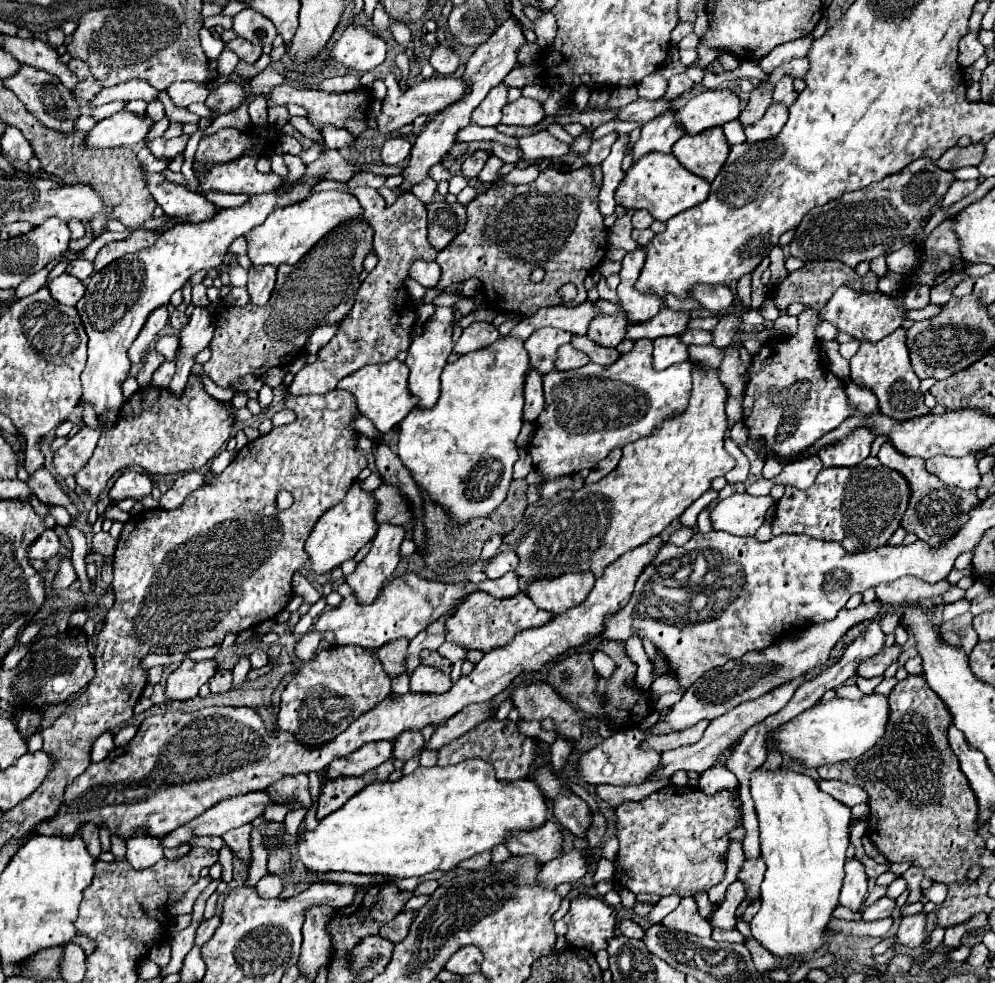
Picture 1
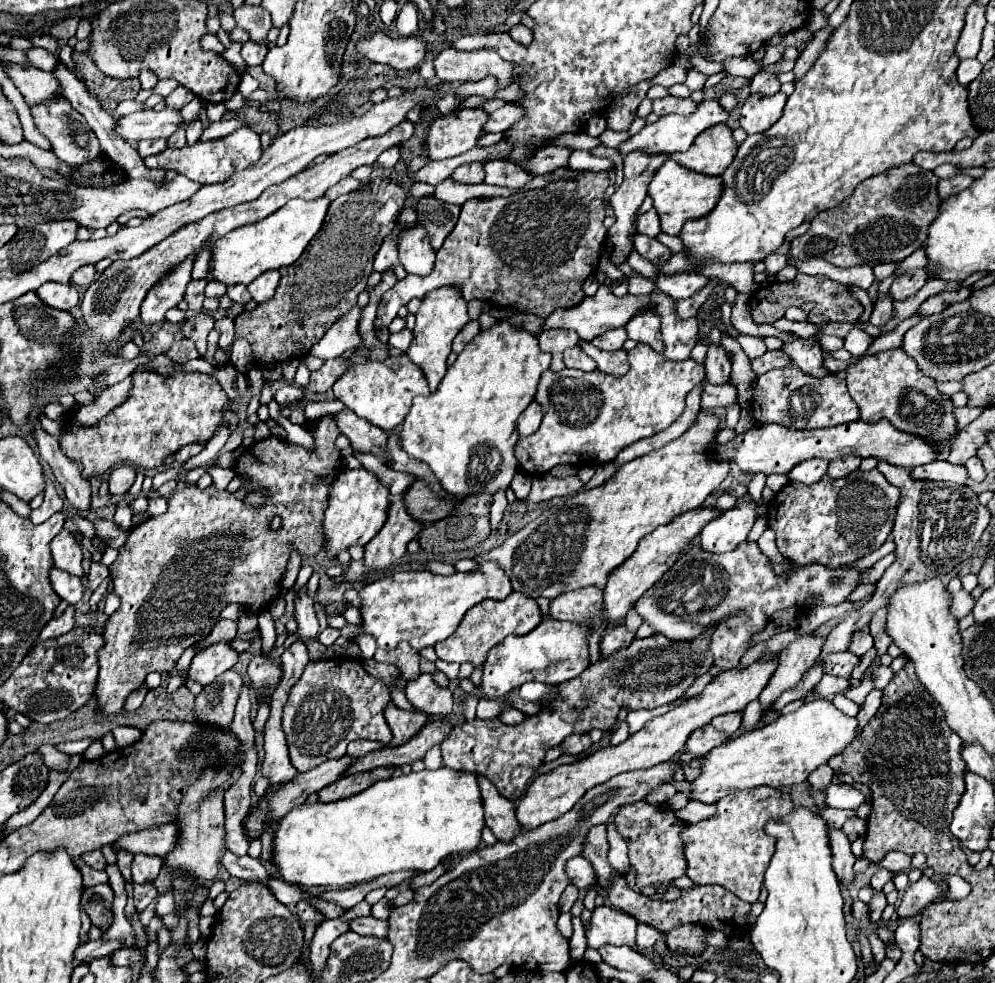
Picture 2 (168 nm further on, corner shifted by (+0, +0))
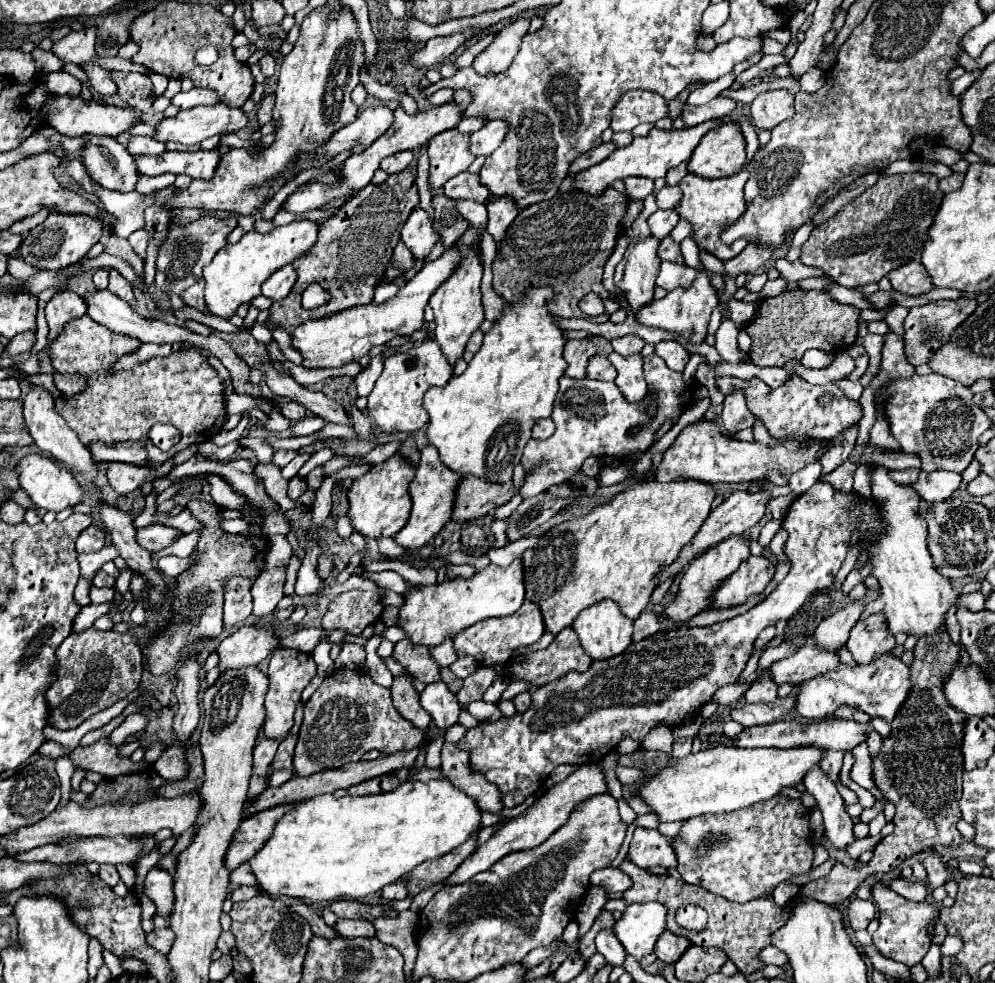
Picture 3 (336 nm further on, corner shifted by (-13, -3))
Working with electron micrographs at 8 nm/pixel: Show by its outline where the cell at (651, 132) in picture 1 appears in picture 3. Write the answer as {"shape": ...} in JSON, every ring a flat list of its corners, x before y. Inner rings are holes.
{"shape":[[632,237,622,261,616,267,614,283,626,293,632,311,652,301,654,281,660,267,658,243,660,241,656,237]]}

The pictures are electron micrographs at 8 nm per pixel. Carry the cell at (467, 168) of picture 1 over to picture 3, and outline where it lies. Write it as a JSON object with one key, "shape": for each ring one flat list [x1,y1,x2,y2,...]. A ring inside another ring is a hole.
{"shape":[[464,171,446,181,444,195,450,199,470,199,470,201,486,203,490,193,488,193,488,187,480,183,480,177,476,173]]}

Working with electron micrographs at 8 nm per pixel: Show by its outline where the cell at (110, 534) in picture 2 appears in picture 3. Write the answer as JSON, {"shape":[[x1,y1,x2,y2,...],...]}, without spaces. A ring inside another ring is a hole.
{"shape":[[150,525,150,527,136,531,138,543,148,551,160,551,160,549,172,545,174,537,176,537,176,529,164,527,164,525]]}

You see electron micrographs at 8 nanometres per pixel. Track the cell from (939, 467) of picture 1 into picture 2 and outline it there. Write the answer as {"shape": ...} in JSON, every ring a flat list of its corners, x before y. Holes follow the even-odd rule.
{"shape":[[931,462,917,468,911,468,913,480,937,480,947,484,965,484,967,482,967,470,965,466,955,466,951,462]]}

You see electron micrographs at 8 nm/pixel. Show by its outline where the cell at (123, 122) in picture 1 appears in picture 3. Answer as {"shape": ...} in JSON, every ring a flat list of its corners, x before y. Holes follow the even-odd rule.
{"shape":[[216,103,214,107,192,107,180,111,176,117,162,119,152,137,162,143,178,141,192,147,208,137,238,131,246,121,248,117,242,109,232,109,224,103]]}

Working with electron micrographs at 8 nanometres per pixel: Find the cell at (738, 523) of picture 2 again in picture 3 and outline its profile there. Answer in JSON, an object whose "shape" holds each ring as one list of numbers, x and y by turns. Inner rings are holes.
{"shape":[[734,535,730,539,724,539,720,545,710,547,700,557,696,557,684,569,680,589,678,589,678,597,664,607,664,613,674,621,688,621,694,615,698,615,702,609,706,609,712,601,714,587,718,587,728,575,732,575,732,571,736,571,736,567,742,563,742,559,750,557,750,541,752,539,748,535]]}

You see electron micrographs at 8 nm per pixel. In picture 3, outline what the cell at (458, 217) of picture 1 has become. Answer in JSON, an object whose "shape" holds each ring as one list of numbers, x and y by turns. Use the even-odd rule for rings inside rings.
{"shape":[[434,195,432,207,436,211,434,227,436,231,440,231,444,249,450,249,460,239,460,235,464,235,470,223,458,213,458,209,454,207,454,201,448,199,446,195]]}

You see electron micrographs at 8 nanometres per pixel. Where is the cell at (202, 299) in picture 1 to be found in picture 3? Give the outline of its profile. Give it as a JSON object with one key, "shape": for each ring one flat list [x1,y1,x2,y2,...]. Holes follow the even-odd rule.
{"shape":[[198,281,198,283,194,283,192,287,188,287,188,291,182,295,182,299,184,299,186,305,202,311,204,315,210,315,208,307,206,307,206,303,204,303,204,281]]}

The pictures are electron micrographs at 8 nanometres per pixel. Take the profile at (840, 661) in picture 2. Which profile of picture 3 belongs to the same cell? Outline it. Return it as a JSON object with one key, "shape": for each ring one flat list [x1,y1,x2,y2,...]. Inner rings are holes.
{"shape":[[808,637,804,647,800,647,796,655,776,661,770,667,770,673,778,685,780,683,796,685,796,683,814,679,818,675,824,675,828,671,834,671,836,667,840,667,840,657,830,651,820,651,814,639]]}

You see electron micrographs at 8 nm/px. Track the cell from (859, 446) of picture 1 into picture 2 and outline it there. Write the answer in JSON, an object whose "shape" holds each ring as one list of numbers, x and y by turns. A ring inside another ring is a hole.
{"shape":[[845,456,841,460,831,460,829,464,829,470,827,470,827,476,837,480,837,478,843,478,843,476,849,476,853,470,857,470,861,464,861,458,857,456]]}

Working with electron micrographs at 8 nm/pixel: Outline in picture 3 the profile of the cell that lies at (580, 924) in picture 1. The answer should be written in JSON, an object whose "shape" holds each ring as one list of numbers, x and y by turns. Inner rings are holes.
{"shape":[[638,903,626,907,612,931,624,945,626,953,636,957,640,967,648,967,656,961,654,945,664,929,666,907,662,903]]}

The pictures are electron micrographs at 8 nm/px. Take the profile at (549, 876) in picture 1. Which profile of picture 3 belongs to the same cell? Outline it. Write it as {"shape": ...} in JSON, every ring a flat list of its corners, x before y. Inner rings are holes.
{"shape":[[608,867,608,869,598,869,590,875,590,885,598,885,604,887,606,893,622,893,626,891,632,883,628,879,628,875,622,875,620,869]]}

